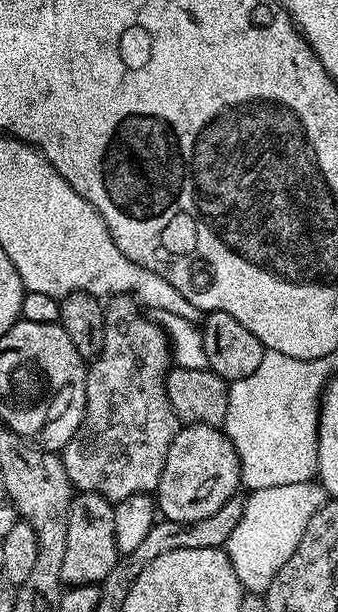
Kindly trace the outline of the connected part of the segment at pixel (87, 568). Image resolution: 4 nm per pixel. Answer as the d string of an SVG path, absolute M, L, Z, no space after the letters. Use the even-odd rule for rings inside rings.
M78 493L68 511L68 540L60 575L67 586L101 586L116 566L120 554L116 547L116 519L114 505L107 497L95 493Z

